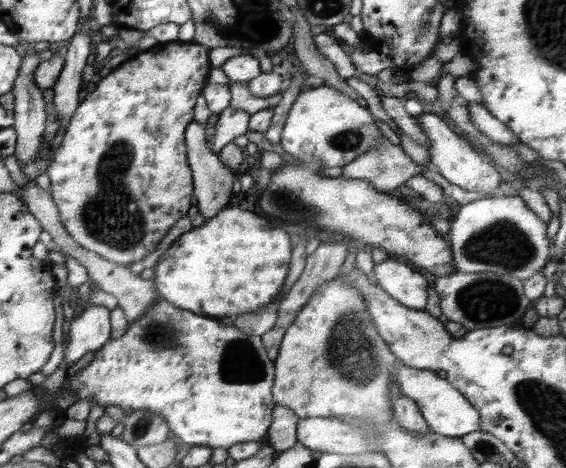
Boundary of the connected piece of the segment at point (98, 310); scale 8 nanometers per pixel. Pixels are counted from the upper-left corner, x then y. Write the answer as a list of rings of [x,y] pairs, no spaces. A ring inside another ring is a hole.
[[[89,305],[70,323],[65,356],[58,368],[68,370],[87,352],[99,350],[111,337],[110,310],[102,305]]]

